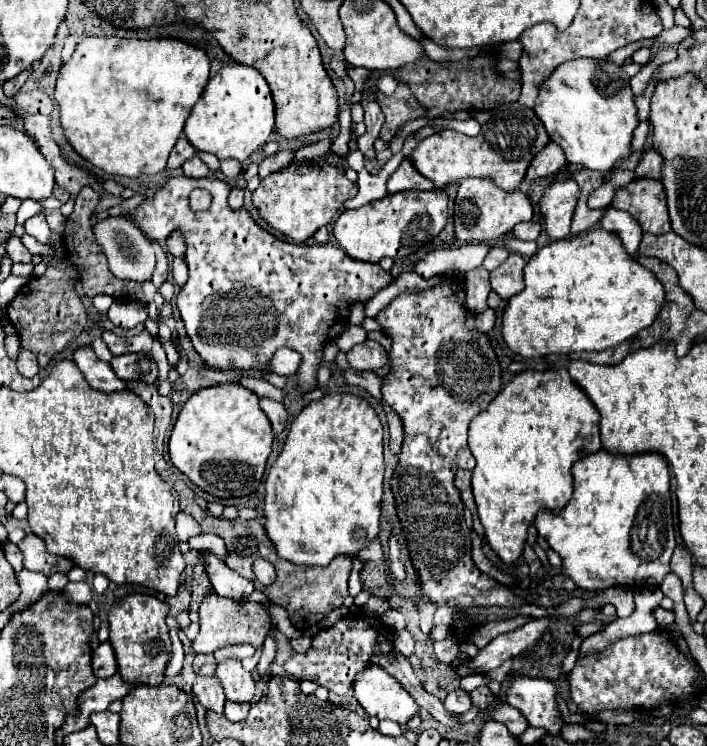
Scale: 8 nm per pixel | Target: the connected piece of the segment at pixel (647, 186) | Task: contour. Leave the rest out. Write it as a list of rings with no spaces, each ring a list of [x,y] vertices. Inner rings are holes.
[[[637,178],[615,192],[613,208],[629,212],[643,232],[663,234],[671,230],[665,188],[659,180]]]

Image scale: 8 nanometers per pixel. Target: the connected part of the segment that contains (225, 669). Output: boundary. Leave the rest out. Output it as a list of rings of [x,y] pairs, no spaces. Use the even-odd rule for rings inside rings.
[[[223,660],[215,670],[215,678],[221,682],[229,702],[251,702],[255,698],[255,680],[239,660]]]

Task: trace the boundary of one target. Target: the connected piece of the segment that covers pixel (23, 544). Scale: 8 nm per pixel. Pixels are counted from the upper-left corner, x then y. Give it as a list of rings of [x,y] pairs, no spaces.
[[[27,534],[17,546],[23,554],[23,568],[27,570],[35,570],[35,572],[43,572],[45,576],[51,576],[53,572],[65,572],[73,568],[73,564],[69,564],[69,560],[61,556],[49,556],[41,540],[37,540],[31,534]]]

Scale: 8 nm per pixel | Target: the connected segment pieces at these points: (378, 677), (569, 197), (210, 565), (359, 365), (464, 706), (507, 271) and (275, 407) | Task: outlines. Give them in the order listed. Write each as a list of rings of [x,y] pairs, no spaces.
[[[373,664],[373,668],[365,668],[365,672],[357,676],[355,698],[369,716],[379,720],[393,720],[405,726],[413,716],[419,716],[417,702],[377,664]]]
[[[573,180],[565,182],[553,182],[543,190],[543,196],[539,200],[539,210],[545,216],[545,232],[555,238],[567,238],[571,216],[575,210],[579,198],[579,186]]]
[[[213,552],[205,554],[205,572],[207,578],[213,586],[213,590],[223,596],[223,598],[231,598],[237,604],[245,604],[249,602],[249,594],[253,592],[253,582],[245,580],[243,576],[237,576],[237,572],[233,572],[231,568],[227,568]]]
[[[365,340],[363,344],[357,344],[351,352],[347,352],[347,360],[351,368],[371,370],[371,372],[381,370],[389,362],[385,348],[373,340]]]
[[[461,688],[449,692],[447,698],[443,700],[443,704],[445,704],[445,708],[447,708],[449,712],[453,712],[453,714],[463,714],[463,712],[467,712],[467,710],[471,708],[469,694],[467,694],[465,690],[461,690]]]
[[[513,252],[499,268],[495,268],[491,272],[491,288],[503,300],[521,292],[521,288],[523,288],[523,266],[525,266],[525,258],[521,254]]]
[[[259,398],[259,406],[267,414],[267,418],[271,420],[273,432],[281,434],[285,430],[285,424],[287,424],[287,410],[285,410],[285,406],[281,402],[277,402],[277,400],[271,400],[271,398]]]

